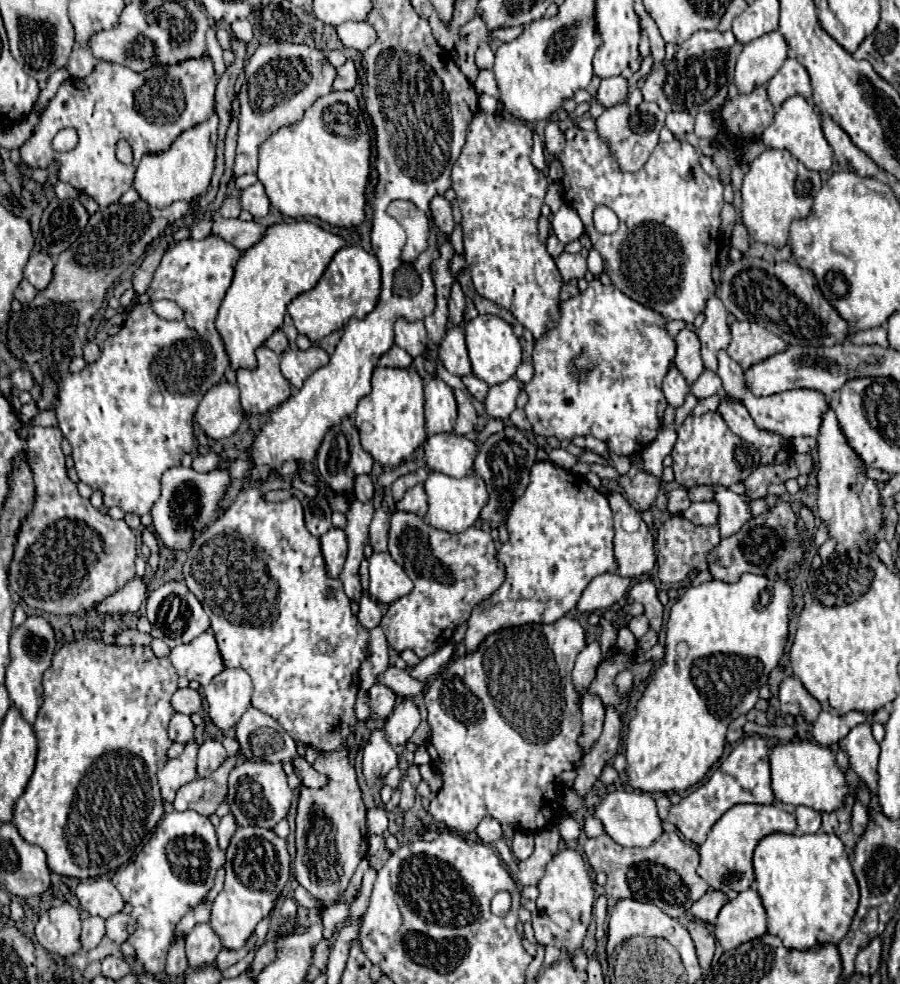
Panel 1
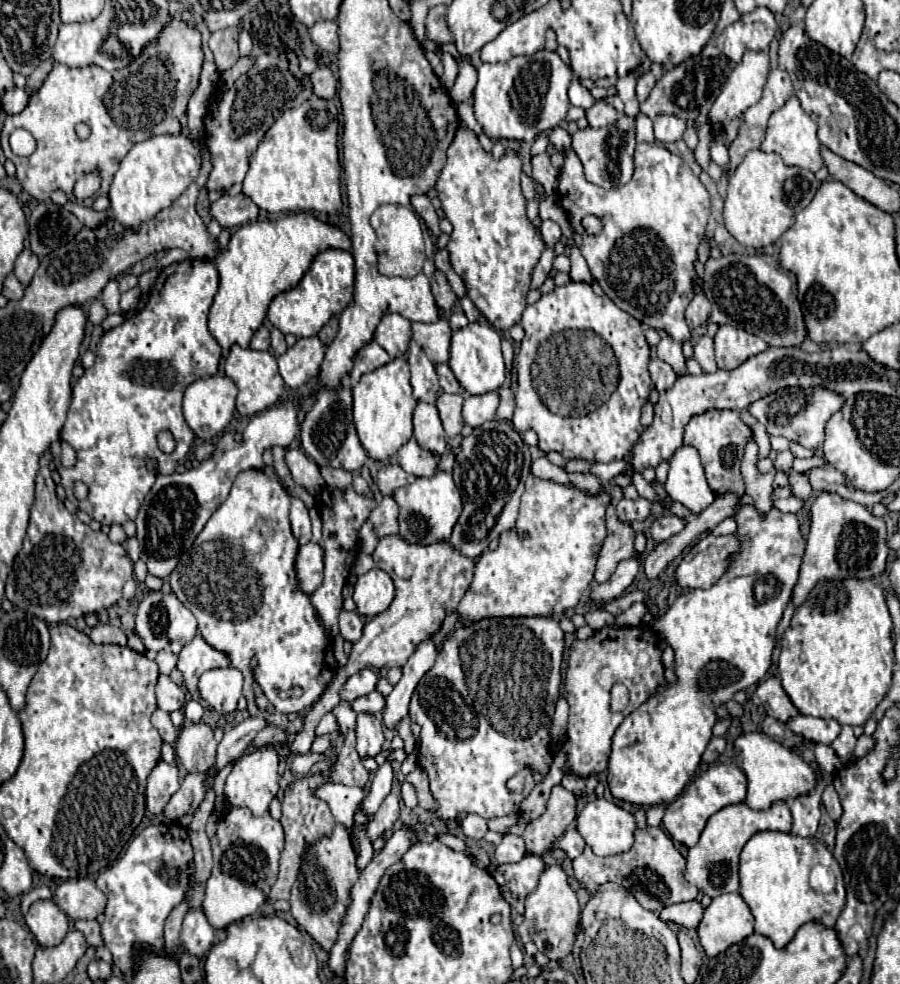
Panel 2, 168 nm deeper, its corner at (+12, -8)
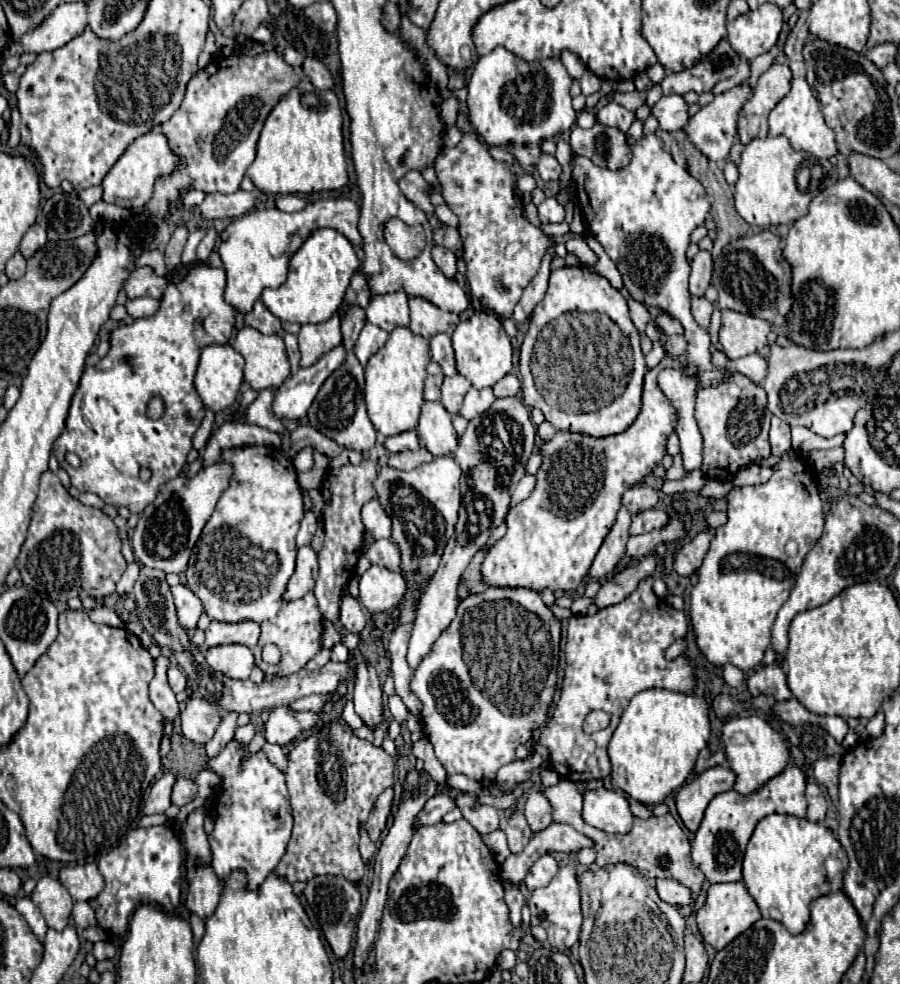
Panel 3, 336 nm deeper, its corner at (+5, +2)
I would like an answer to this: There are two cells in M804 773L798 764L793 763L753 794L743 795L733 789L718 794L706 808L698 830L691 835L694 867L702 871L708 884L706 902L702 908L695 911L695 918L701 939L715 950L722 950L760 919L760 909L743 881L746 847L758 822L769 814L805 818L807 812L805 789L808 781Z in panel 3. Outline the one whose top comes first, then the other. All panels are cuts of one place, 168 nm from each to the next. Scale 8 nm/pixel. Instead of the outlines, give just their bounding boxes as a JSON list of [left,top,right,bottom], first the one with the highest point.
[[690,764,808,884],[695,881,760,950]]

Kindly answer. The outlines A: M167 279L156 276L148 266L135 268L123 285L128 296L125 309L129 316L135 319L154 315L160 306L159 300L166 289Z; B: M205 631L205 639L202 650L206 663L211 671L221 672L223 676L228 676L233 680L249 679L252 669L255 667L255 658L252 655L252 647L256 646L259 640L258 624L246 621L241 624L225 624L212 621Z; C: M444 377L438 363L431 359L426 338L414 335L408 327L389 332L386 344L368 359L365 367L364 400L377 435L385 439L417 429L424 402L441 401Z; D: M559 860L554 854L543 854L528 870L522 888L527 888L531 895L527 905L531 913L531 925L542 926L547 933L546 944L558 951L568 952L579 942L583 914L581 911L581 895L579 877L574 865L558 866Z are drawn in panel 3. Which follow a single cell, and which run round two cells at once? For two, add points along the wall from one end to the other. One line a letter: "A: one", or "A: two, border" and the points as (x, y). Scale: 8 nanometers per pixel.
A: two, border (128, 299), (149, 295), (158, 301)
B: two, border (250, 649), (240, 643), (227, 643), (204, 650)
C: two, border (430, 358), (425, 368), (426, 375), (422, 387), (422, 394), (425, 400)
D: two, border (559, 866), (555, 874), (544, 886), (536, 887), (531, 892)

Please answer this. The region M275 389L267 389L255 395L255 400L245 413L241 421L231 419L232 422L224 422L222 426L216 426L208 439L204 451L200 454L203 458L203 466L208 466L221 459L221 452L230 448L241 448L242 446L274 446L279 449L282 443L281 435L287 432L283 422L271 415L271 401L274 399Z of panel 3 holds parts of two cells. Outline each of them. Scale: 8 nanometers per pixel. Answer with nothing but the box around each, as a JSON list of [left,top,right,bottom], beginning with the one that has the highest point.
[[243,389,287,435],[200,420,282,466]]

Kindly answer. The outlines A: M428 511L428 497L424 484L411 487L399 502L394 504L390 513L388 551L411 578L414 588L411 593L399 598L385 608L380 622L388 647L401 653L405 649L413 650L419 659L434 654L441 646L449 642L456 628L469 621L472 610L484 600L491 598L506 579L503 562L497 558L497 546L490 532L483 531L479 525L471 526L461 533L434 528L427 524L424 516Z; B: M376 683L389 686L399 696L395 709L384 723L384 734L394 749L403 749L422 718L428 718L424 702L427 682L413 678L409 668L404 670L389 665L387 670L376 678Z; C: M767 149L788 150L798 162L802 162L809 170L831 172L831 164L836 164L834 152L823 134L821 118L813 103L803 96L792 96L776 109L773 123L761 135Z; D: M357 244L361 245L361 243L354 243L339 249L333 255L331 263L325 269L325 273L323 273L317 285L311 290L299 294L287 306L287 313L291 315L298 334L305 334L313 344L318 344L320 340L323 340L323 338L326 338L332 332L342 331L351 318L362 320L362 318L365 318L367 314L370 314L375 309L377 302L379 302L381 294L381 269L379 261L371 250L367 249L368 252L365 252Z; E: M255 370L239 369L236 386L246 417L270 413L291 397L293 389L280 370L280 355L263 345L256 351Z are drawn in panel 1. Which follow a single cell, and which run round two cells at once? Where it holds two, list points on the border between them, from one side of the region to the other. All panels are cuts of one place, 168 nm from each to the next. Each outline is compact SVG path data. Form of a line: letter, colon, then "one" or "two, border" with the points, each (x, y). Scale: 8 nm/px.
A: two, border (394, 509), (414, 512), (423, 517)
B: two, border (399, 698), (410, 698), (417, 705), (421, 718)
C: one
D: one
E: one

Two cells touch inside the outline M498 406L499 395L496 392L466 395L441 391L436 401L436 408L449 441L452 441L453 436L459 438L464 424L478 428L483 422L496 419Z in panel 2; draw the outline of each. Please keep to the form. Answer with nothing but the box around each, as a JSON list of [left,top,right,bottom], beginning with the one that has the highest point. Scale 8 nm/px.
[[436,391,466,441],[462,392,499,428]]

